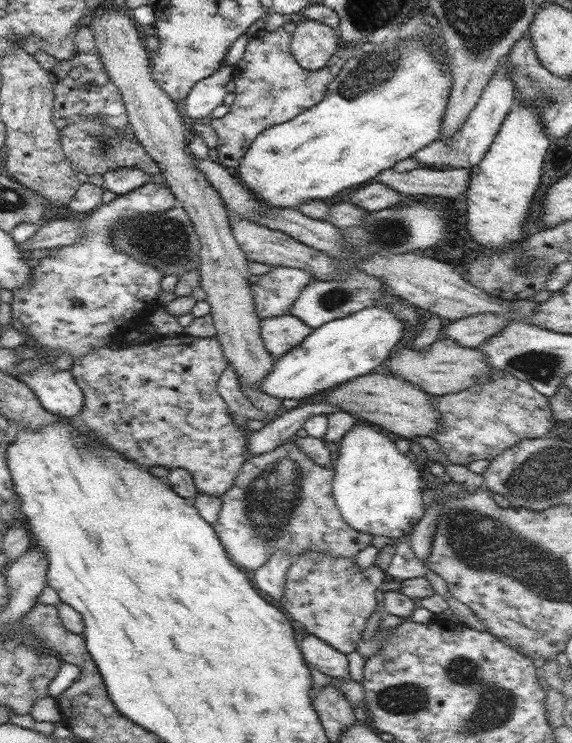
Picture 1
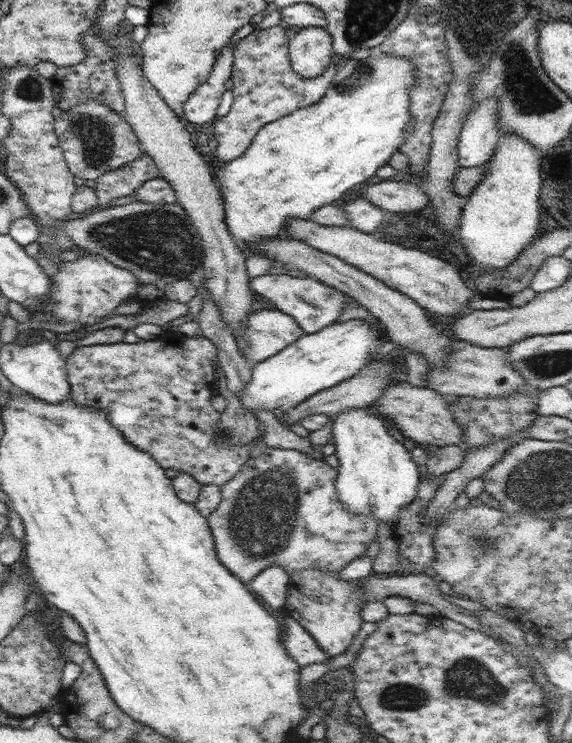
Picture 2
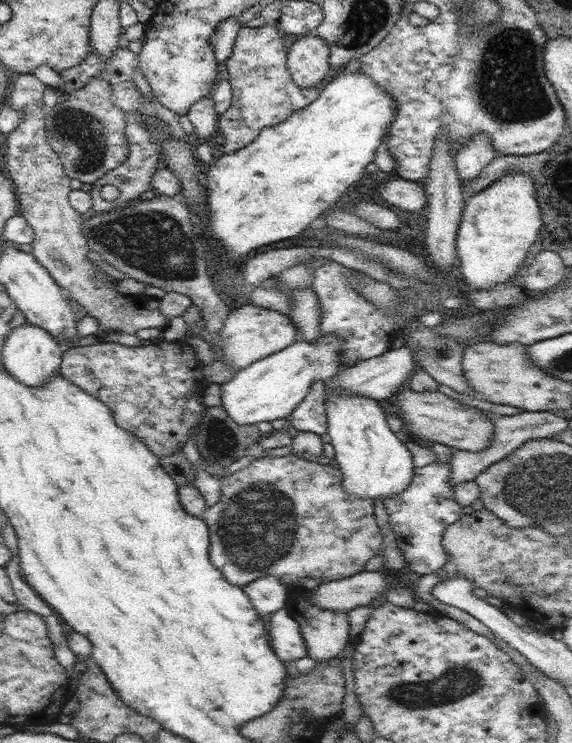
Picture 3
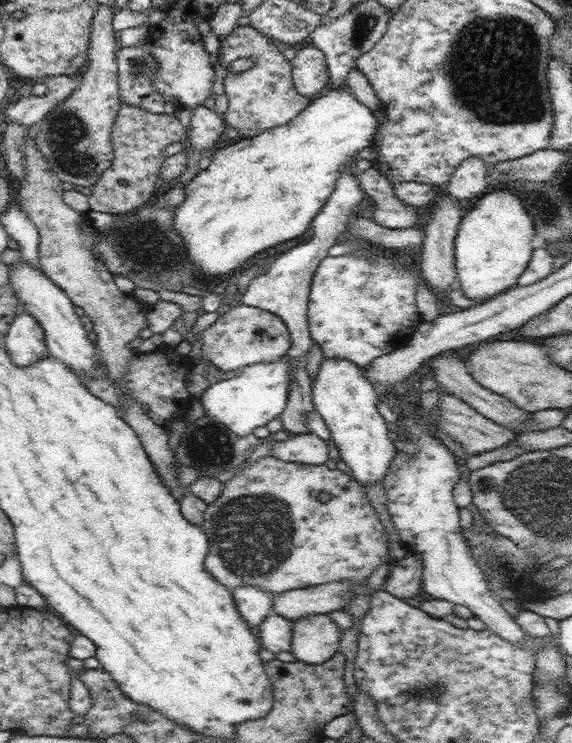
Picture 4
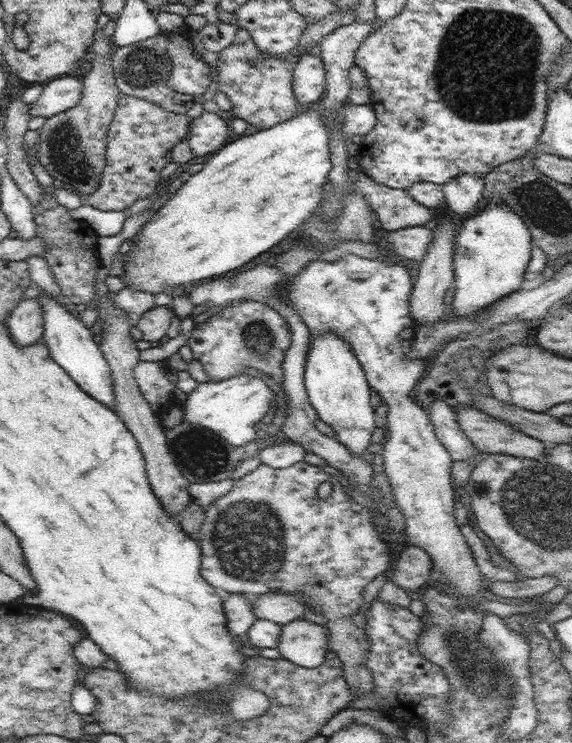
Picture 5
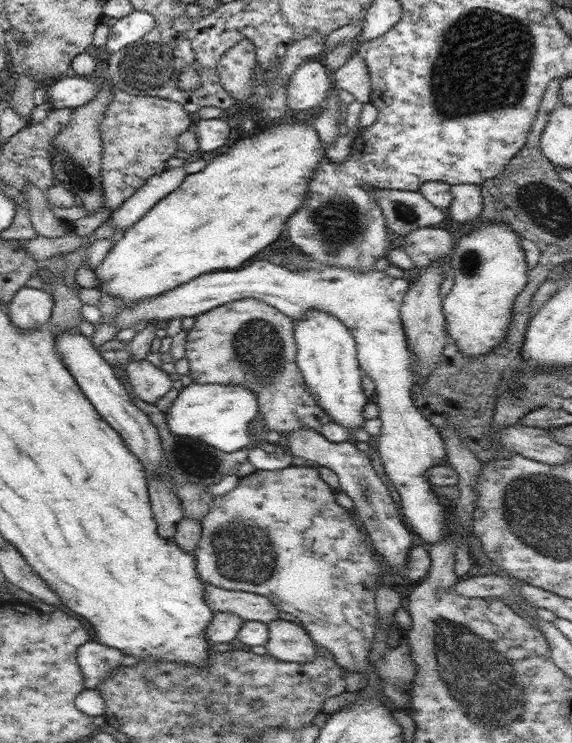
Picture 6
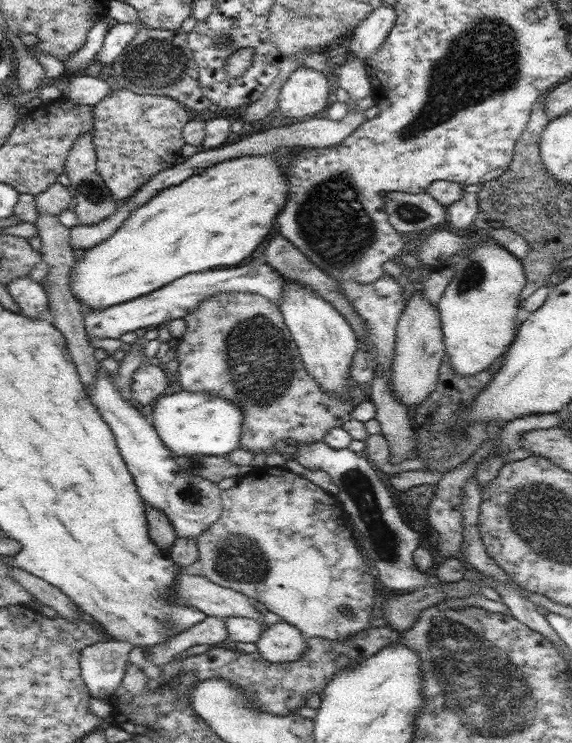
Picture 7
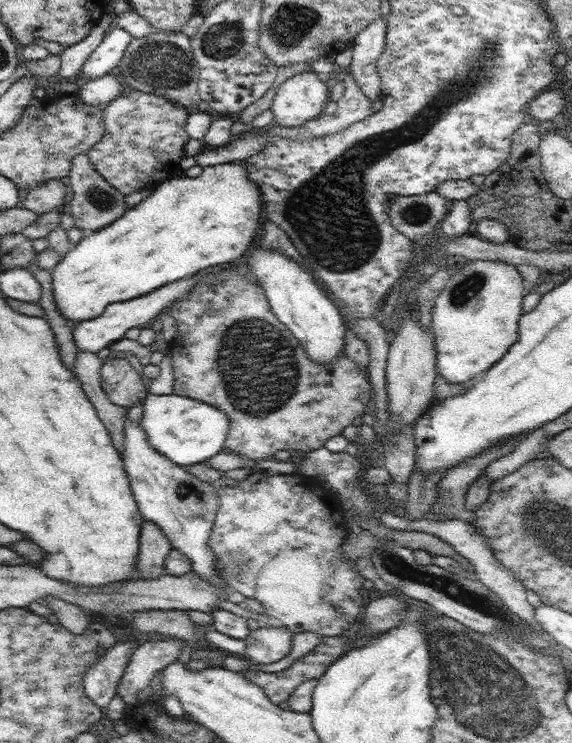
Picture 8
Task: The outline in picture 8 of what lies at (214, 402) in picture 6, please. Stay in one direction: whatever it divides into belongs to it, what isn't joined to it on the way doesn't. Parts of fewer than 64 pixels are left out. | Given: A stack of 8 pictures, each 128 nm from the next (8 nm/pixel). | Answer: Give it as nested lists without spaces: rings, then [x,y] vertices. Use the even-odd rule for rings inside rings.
[[[148,392],[143,400],[140,424],[146,430],[150,440],[148,444],[183,468],[204,463],[206,459],[224,450],[230,430],[230,418],[220,408],[174,393],[157,395]]]

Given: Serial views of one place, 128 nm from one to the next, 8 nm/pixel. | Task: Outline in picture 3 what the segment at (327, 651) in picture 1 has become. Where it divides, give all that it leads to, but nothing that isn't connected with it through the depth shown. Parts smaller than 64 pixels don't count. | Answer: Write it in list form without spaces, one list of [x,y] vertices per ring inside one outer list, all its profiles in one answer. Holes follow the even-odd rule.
[[[288,608],[278,610],[269,616],[268,630],[269,644],[276,652],[276,656],[287,665],[292,666],[295,660],[308,656],[298,622]]]

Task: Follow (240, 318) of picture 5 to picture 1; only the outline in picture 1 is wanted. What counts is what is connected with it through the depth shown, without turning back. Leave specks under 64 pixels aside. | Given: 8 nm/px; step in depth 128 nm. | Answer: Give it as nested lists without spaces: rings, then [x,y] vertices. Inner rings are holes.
[[[288,313],[262,319],[260,336],[270,356],[277,360],[294,347],[298,347],[312,331],[303,320]]]

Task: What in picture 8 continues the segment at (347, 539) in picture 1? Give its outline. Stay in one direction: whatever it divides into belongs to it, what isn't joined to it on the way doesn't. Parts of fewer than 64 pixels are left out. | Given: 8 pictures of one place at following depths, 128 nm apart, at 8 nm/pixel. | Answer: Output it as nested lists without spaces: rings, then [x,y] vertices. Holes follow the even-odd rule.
[[[258,470],[251,472],[247,478],[239,482],[238,486],[220,486],[217,488],[217,493],[219,494],[220,506],[218,507],[218,512],[213,522],[208,545],[210,545],[210,549],[214,551],[219,576],[232,588],[232,591],[237,591],[248,599],[258,601],[262,607],[264,607],[266,615],[273,618],[277,624],[288,628],[292,634],[296,632],[316,632],[325,638],[338,637],[342,636],[342,633],[348,629],[352,623],[355,621],[358,622],[367,602],[366,592],[368,590],[365,590],[363,587],[363,583],[366,582],[366,579],[358,573],[356,563],[350,563],[350,560],[344,560],[346,552],[344,552],[344,548],[342,548],[342,541],[348,536],[349,528],[344,519],[341,503],[330,490],[327,490],[317,479],[304,476],[304,474],[300,472],[272,475],[266,472],[266,470]]]

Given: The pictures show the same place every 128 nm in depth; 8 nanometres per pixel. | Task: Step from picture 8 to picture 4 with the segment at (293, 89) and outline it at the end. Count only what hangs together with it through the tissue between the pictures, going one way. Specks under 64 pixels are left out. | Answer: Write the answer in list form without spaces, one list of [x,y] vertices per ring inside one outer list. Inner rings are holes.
[[[309,41],[297,48],[290,67],[294,89],[310,100],[322,93],[329,82],[324,52]]]

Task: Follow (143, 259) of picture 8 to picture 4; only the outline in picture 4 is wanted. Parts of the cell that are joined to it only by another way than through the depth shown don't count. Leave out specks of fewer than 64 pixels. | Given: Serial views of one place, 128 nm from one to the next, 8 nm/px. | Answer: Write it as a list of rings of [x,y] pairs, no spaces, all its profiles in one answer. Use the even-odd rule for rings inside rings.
[[[341,87],[317,98],[290,123],[216,149],[210,166],[186,184],[186,198],[176,207],[173,219],[174,231],[178,230],[186,242],[188,260],[194,264],[197,274],[226,274],[250,256],[304,234],[334,191],[341,171],[354,170],[358,151],[371,147],[378,128],[374,112],[358,102],[348,87]]]

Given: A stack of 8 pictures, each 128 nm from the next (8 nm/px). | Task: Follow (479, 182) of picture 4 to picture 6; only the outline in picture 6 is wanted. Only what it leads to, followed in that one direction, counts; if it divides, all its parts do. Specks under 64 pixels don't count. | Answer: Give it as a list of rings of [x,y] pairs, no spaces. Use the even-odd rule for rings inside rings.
[[[454,184],[451,185],[452,202],[446,212],[456,222],[466,222],[476,218],[482,212],[483,196],[481,185],[478,184]]]

